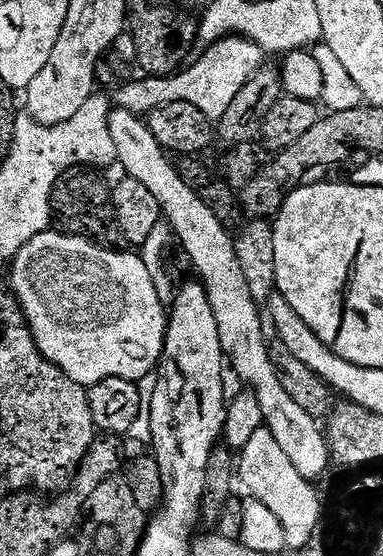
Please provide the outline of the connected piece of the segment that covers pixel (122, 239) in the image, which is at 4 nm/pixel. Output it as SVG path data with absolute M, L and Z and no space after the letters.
M75 166L67 170L56 182L50 195L52 220L63 233L83 236L85 240L111 250L122 250L127 247L126 235L120 230L114 213L111 185L106 185L102 176L105 175L93 166Z

